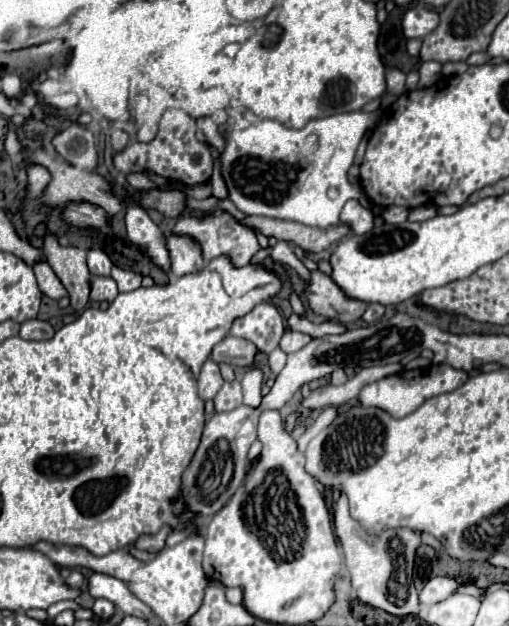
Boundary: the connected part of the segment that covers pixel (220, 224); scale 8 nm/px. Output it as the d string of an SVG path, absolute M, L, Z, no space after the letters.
M220 208L212 210L210 216L206 216L206 218L196 218L196 216L178 218L178 222L172 228L172 234L194 238L200 244L202 256L206 262L210 262L212 258L218 258L218 256L228 256L236 268L246 266L250 262L250 258L260 250L260 246L256 242L256 234L250 232L250 228L242 228L242 224L238 224L226 210L220 210Z

